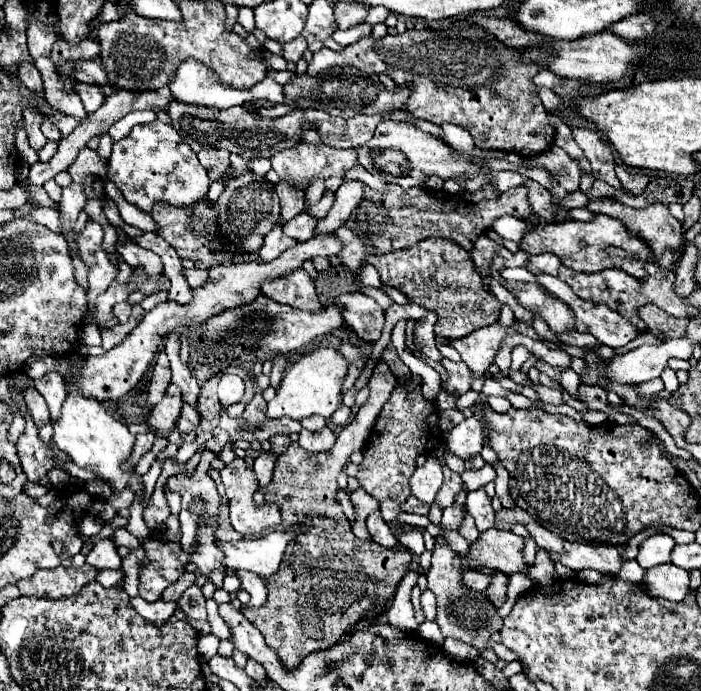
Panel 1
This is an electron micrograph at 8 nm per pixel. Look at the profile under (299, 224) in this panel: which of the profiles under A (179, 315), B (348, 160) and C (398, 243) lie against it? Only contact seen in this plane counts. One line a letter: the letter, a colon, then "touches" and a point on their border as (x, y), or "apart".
A: touches (305, 240)
B: apart
C: apart

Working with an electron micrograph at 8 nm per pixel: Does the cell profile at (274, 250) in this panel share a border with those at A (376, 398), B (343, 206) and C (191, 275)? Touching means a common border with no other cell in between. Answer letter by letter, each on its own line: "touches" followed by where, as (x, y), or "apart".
A: apart
B: apart
C: apart

